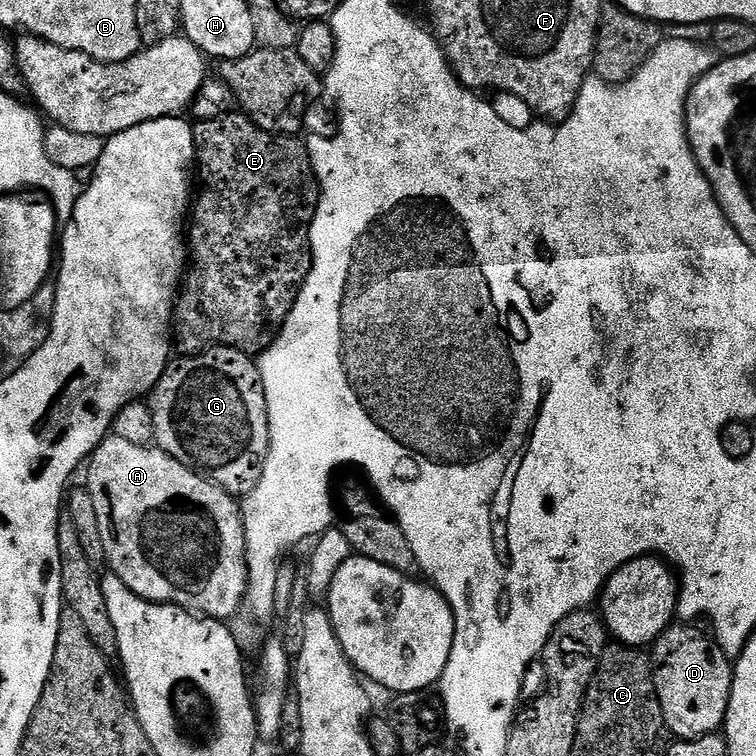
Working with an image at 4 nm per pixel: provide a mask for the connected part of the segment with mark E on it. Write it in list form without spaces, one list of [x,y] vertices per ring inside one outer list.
[[[231,110],[222,117],[213,118],[210,121],[197,120],[192,124],[192,133],[194,134],[194,146],[196,147],[196,163],[195,167],[198,169],[198,195],[194,200],[194,207],[190,212],[190,267],[186,272],[186,279],[182,284],[182,291],[179,293],[178,299],[174,305],[174,344],[177,349],[181,348],[181,353],[184,356],[195,356],[199,353],[208,351],[209,348],[237,348],[239,352],[246,352],[249,354],[259,354],[267,352],[269,348],[273,347],[274,341],[281,335],[286,318],[290,314],[290,310],[294,306],[294,302],[298,298],[298,294],[302,290],[302,286],[306,282],[306,278],[312,269],[312,223],[314,222],[314,214],[316,207],[320,205],[320,183],[316,180],[316,171],[312,165],[312,159],[308,153],[307,143],[303,139],[297,138],[292,134],[277,134],[274,132],[267,132],[262,130],[249,116],[245,116],[239,110]]]

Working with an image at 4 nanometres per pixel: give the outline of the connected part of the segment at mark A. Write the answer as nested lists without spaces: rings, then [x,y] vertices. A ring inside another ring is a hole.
[[[109,435],[108,439],[103,440],[99,446],[91,454],[90,459],[86,464],[86,472],[88,468],[88,481],[86,481],[86,487],[90,498],[94,498],[94,511],[98,513],[98,527],[100,527],[102,533],[102,546],[104,547],[104,558],[109,568],[111,575],[122,578],[122,582],[126,582],[126,586],[134,594],[138,594],[143,600],[152,600],[156,604],[175,604],[177,608],[186,608],[190,612],[197,613],[209,620],[218,620],[221,622],[231,621],[231,616],[235,617],[237,613],[241,611],[244,603],[244,595],[248,589],[248,563],[246,562],[246,534],[244,533],[244,516],[240,513],[240,504],[238,503],[237,497],[230,495],[226,490],[222,490],[218,487],[213,480],[206,479],[205,476],[200,475],[199,472],[188,467],[187,464],[183,464],[180,460],[175,460],[172,455],[165,452],[163,448],[159,446],[149,446],[143,444],[142,446],[134,446],[134,442],[126,442],[126,438],[118,438],[116,435]]]

